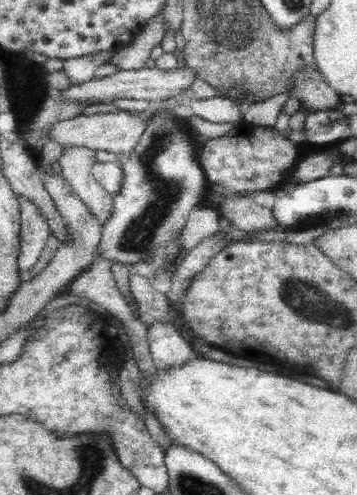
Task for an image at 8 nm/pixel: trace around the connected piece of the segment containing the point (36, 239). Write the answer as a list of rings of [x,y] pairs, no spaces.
[[[21,196],[17,199],[20,204],[18,271],[27,272],[39,262],[49,236],[49,229],[45,217],[39,215],[33,203],[29,203]]]

